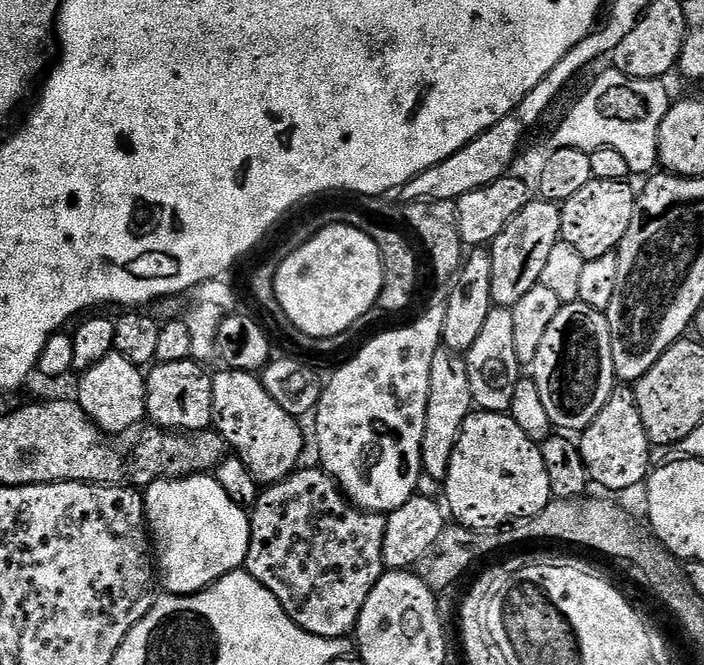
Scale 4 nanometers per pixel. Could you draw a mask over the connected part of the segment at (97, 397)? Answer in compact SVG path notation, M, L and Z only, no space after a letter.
M113 350L106 358L102 358L102 362L85 370L79 379L78 403L101 432L124 434L135 429L145 419L148 410L148 381L138 365L122 358L122 354Z

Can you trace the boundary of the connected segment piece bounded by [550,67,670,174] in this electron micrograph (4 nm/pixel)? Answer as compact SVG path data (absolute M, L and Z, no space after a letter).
M613 67L607 71L589 86L588 93L557 126L551 147L577 148L589 154L599 148L613 148L626 158L629 173L651 173L658 164L658 126L662 126L662 118L666 118L670 107L665 81L635 80Z

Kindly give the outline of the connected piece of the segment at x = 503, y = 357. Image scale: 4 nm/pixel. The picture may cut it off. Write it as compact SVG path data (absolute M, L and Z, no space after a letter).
M493 306L490 318L486 318L474 346L470 346L466 353L466 359L473 405L486 412L511 413L514 386L518 386L522 378L522 366L518 354L514 354L514 314L511 308Z

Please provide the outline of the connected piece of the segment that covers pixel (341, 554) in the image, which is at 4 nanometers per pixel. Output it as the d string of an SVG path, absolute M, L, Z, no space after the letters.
M303 468L277 484L267 485L256 499L256 505L250 509L252 529L244 568L255 580L262 582L274 598L278 598L282 610L286 610L286 614L302 630L336 642L347 632L348 635L355 633L362 606L366 606L366 598L370 598L370 590L374 590L384 576L382 546L388 518L378 512L357 508L323 468Z

